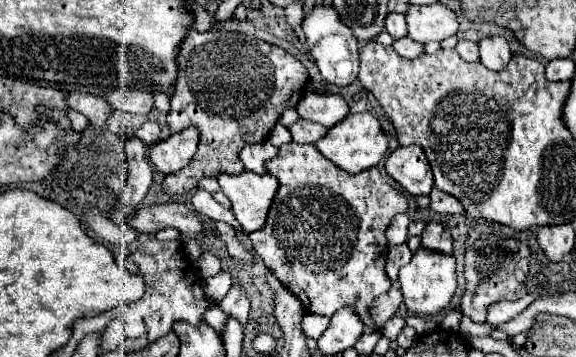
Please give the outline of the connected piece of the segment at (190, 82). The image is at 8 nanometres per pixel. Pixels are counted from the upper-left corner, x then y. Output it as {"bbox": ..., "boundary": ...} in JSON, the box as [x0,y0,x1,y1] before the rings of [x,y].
{"bbox":[162,26,308,196],"boundary":[[[214,26],[208,32],[188,34],[178,48],[176,62],[178,62],[178,76],[176,76],[174,92],[170,98],[170,112],[166,114],[166,124],[172,133],[196,126],[200,130],[200,146],[186,168],[182,168],[180,172],[172,172],[164,178],[162,188],[170,196],[188,194],[190,190],[196,188],[202,176],[216,176],[220,172],[228,172],[228,174],[242,172],[244,168],[238,160],[238,148],[266,140],[270,130],[278,122],[280,114],[286,108],[294,108],[298,104],[308,84],[308,70],[290,52],[278,46],[272,46],[264,40],[258,40],[254,36],[224,30],[222,26]]]}

